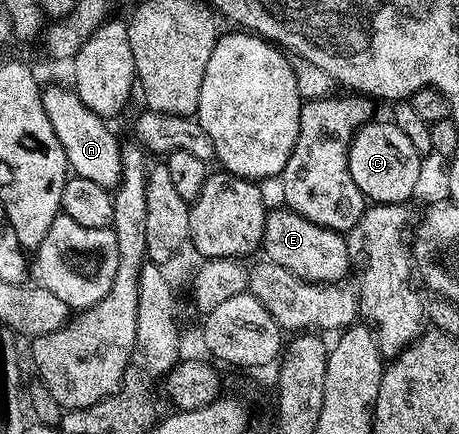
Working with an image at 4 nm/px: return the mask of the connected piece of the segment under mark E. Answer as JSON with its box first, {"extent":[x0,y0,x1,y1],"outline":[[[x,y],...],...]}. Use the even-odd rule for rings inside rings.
{"extent":[261,210,352,283],"outline":[[[267,210],[261,246],[261,250],[266,251],[265,258],[310,283],[336,283],[345,280],[346,274],[352,271],[345,234],[316,225],[308,221],[308,217],[295,211],[281,210]]]}

